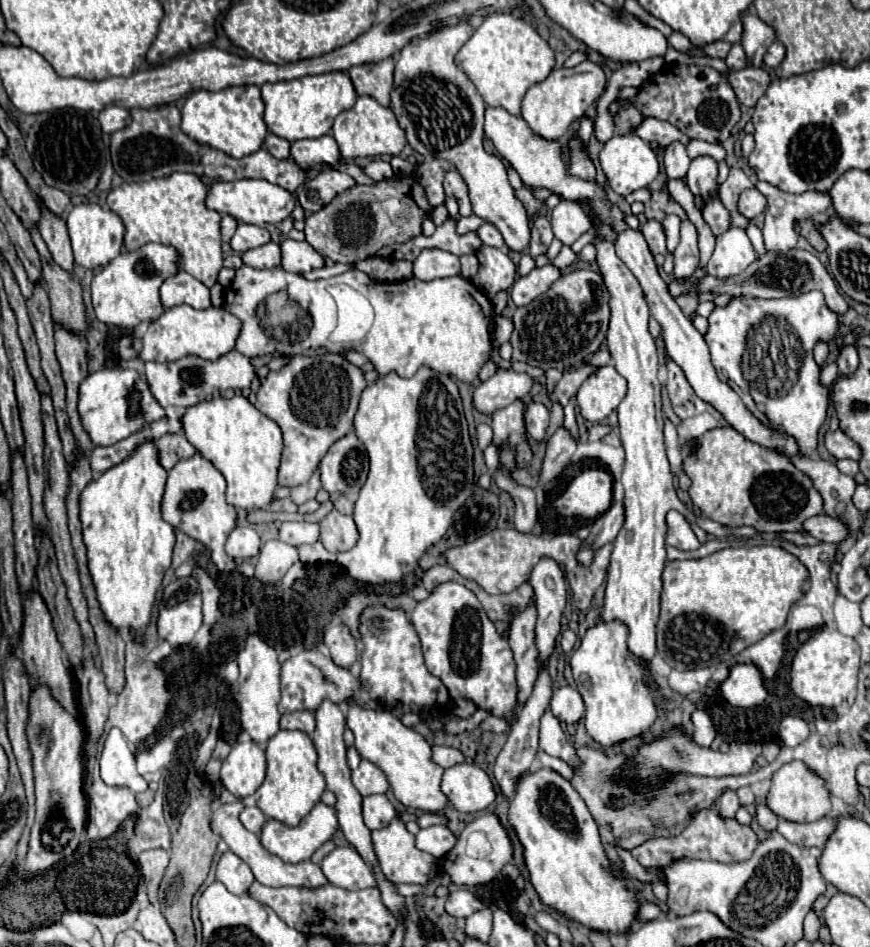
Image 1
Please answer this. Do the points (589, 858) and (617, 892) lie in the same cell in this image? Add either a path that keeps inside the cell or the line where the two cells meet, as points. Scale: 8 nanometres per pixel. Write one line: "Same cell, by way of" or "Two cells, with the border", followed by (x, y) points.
Same cell, by way of (602, 876)

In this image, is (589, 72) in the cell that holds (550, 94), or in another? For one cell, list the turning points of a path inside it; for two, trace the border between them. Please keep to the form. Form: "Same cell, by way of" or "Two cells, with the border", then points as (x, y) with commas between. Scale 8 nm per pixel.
Same cell, by way of (570, 82)

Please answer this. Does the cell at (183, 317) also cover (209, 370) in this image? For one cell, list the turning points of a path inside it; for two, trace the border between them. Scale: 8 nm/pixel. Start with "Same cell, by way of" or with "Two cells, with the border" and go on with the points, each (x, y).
Two cells, with the border (143, 364), (150, 361), (167, 363), (177, 361), (188, 355), (197, 355), (202, 357), (202, 359), (215, 361), (218, 357), (233, 351), (235, 348)

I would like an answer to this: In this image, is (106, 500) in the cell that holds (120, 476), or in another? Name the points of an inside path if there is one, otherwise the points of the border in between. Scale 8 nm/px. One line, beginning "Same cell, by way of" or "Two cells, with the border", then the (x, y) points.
Same cell, by way of (114, 488)

